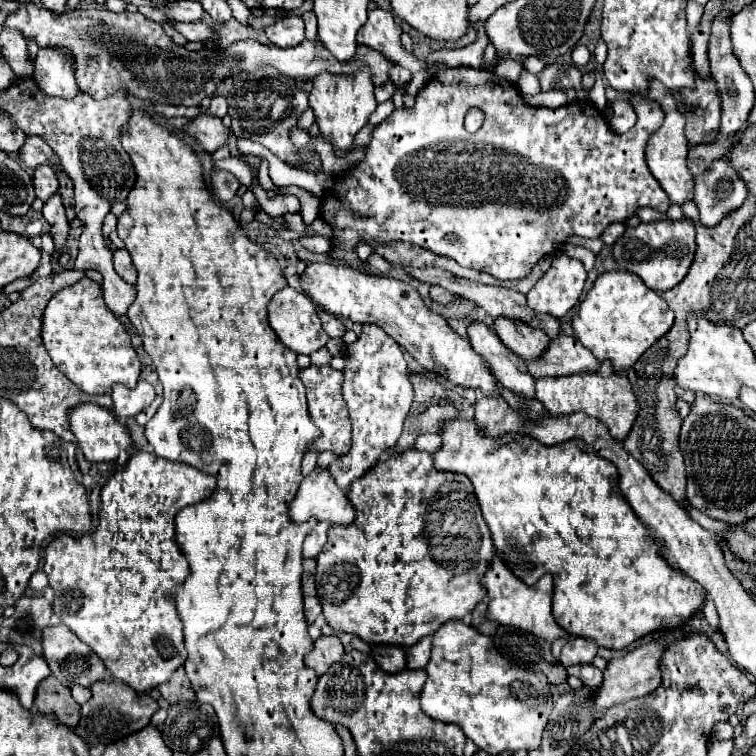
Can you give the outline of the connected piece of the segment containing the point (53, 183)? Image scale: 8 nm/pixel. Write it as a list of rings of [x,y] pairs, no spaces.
[[[39,166],[33,174],[33,184],[35,184],[35,192],[37,192],[37,198],[47,202],[53,194],[57,194],[59,190],[59,182],[57,182],[57,176],[55,172],[49,168],[49,166]]]

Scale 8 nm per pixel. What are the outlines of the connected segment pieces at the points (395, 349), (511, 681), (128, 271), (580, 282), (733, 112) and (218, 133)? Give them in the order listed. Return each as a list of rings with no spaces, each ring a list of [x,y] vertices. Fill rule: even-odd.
[[[363,324],[359,338],[347,346],[343,360],[343,398],[353,422],[353,444],[343,458],[329,466],[329,470],[335,482],[343,490],[349,490],[351,482],[367,474],[377,464],[383,450],[393,448],[399,440],[405,416],[413,402],[413,386],[403,350],[379,326]]]
[[[447,620],[433,634],[431,660],[427,664],[427,682],[421,690],[421,708],[423,712],[439,722],[457,724],[469,740],[473,740],[481,750],[489,754],[499,754],[505,750],[533,750],[541,744],[541,734],[549,722],[553,708],[551,688],[543,672],[531,672],[519,668],[517,664],[505,660],[493,646],[489,636],[479,634],[473,626],[461,620]]]
[[[115,250],[115,252],[113,252],[113,262],[115,262],[117,274],[119,274],[127,284],[135,284],[137,276],[135,276],[135,266],[131,264],[129,252],[127,252],[127,250]]]
[[[559,254],[549,272],[529,290],[527,306],[535,314],[563,318],[581,298],[587,272],[579,260]]]
[[[723,10],[719,12],[719,16],[715,16],[713,20],[713,28],[711,28],[711,38],[709,38],[709,62],[711,62],[711,74],[713,80],[717,82],[717,92],[721,94],[721,126],[719,132],[723,136],[729,136],[737,130],[741,130],[749,118],[751,108],[755,106],[755,92],[753,92],[753,84],[749,80],[749,76],[743,72],[737,56],[733,54],[731,48],[731,36],[729,36],[729,16],[731,12]]]
[[[199,114],[191,120],[191,124],[185,126],[185,132],[195,136],[207,152],[215,152],[221,146],[227,146],[231,140],[231,130],[221,122],[221,118],[213,114]]]

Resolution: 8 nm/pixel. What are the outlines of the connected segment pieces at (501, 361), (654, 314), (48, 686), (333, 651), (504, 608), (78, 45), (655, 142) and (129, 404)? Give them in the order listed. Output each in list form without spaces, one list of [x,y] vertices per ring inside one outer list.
[[[473,324],[469,326],[469,338],[473,350],[485,360],[505,388],[519,392],[519,396],[535,398],[535,378],[527,372],[525,360],[515,356],[493,330],[485,324]]]
[[[605,272],[579,304],[573,316],[573,330],[575,338],[589,348],[599,362],[609,360],[615,370],[629,370],[647,348],[671,330],[673,318],[667,302],[647,288],[639,276],[633,272]]]
[[[53,674],[45,678],[35,696],[35,710],[41,714],[55,714],[57,720],[69,728],[73,728],[79,722],[79,710],[81,706],[73,700],[71,690],[63,686]]]
[[[321,636],[315,640],[315,648],[305,656],[305,664],[315,670],[317,676],[323,676],[331,664],[339,662],[343,656],[343,644],[337,636]]]
[[[495,556],[491,568],[487,570],[487,574],[483,578],[483,586],[489,596],[489,608],[487,608],[489,620],[519,628],[545,642],[553,642],[557,638],[571,640],[571,634],[565,632],[551,614],[551,598],[553,598],[553,578],[551,576],[543,576],[533,588],[529,588],[527,584],[523,584],[519,578],[515,578],[511,574],[511,570],[503,564],[503,560],[499,556]]]
[[[23,2],[21,8],[11,14],[5,22],[9,28],[17,28],[25,34],[25,38],[35,38],[37,44],[43,46],[65,46],[71,48],[77,60],[77,84],[79,88],[95,100],[117,92],[117,88],[125,88],[129,94],[139,98],[147,98],[151,102],[175,104],[175,106],[199,106],[203,98],[215,94],[217,84],[231,74],[239,72],[257,72],[261,68],[275,68],[281,76],[295,80],[313,80],[315,74],[327,72],[343,72],[351,74],[359,68],[371,68],[373,84],[383,86],[389,78],[391,62],[377,54],[367,46],[359,46],[357,54],[351,62],[335,60],[327,48],[319,40],[305,40],[301,46],[281,50],[273,46],[265,46],[257,40],[239,40],[225,48],[215,50],[187,50],[185,46],[177,46],[161,28],[161,24],[145,18],[135,12],[109,12],[105,8],[75,8],[65,10],[59,16],[47,12],[33,2]]]
[[[651,82],[649,100],[655,100],[655,102],[661,104],[661,108],[665,112],[665,122],[651,136],[651,140],[647,144],[647,164],[649,164],[651,174],[657,178],[661,188],[671,198],[671,202],[673,204],[683,204],[687,200],[693,200],[693,180],[695,180],[693,174],[687,168],[687,138],[683,134],[685,116],[679,112],[679,106],[677,106],[673,94],[667,88],[663,88],[663,84],[659,84],[659,82]]]
[[[139,380],[135,388],[125,388],[119,384],[111,390],[111,398],[113,414],[123,420],[129,416],[137,416],[143,408],[147,408],[155,398],[155,388],[147,380]]]

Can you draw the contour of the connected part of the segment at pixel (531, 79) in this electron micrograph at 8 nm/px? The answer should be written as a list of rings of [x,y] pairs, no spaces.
[[[523,68],[521,76],[519,76],[519,80],[517,80],[517,88],[519,88],[519,92],[523,92],[523,94],[537,94],[537,92],[541,92],[539,78],[533,76],[533,74],[529,74],[525,68]]]

